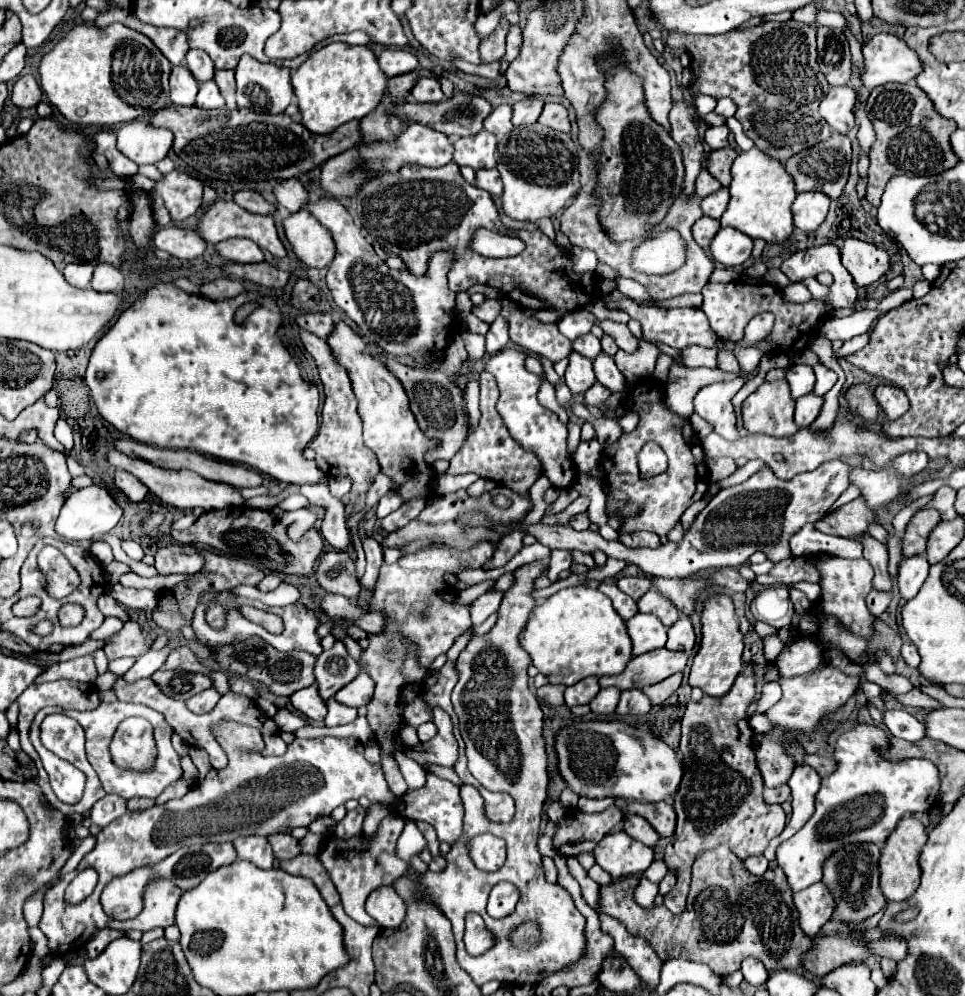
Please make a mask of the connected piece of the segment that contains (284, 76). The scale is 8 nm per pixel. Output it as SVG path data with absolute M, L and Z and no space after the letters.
M242 55L240 63L236 65L236 101L238 107L246 107L254 113L264 113L264 115L276 115L284 113L284 109L292 101L292 85L290 85L290 69L278 67L272 63L260 63L252 59L250 55Z

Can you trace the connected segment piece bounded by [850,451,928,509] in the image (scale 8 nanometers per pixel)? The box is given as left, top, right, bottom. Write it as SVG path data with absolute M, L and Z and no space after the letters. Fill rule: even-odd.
M910 451L904 455L898 455L892 463L892 467L882 471L868 471L864 483L864 467L850 469L850 481L860 487L862 497L866 499L866 505L870 509L886 507L890 501L900 497L904 493L904 487L908 481L918 475L928 465L928 455L922 451Z

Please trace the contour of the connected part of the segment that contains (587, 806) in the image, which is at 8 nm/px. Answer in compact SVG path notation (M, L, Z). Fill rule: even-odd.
M582 797L582 799L578 801L578 811L582 811L582 813L602 813L602 811L606 811L612 803L614 803L612 799L602 799L602 801L598 801L598 799L586 799L586 797Z

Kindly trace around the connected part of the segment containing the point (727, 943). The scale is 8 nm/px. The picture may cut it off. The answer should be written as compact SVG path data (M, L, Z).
M716 847L714 851L704 851L702 855L698 855L692 867L692 885L688 893L688 905L682 915L674 915L666 907L652 907L652 909L638 907L632 899L636 883L638 883L636 877L626 877L612 885L600 887L598 909L618 919L620 923L624 923L624 927L630 933L642 935L644 939L648 939L662 961L680 957L688 961L706 963L716 975L722 977L722 975L738 971L742 959L746 955L752 955L764 963L768 973L780 971L780 969L794 971L802 967L802 955L806 955L814 947L814 939L804 935L804 931L798 925L798 909L794 907L792 891L784 871L780 867L772 867L762 877L756 877L744 867L744 861L738 859L730 851L730 847Z

